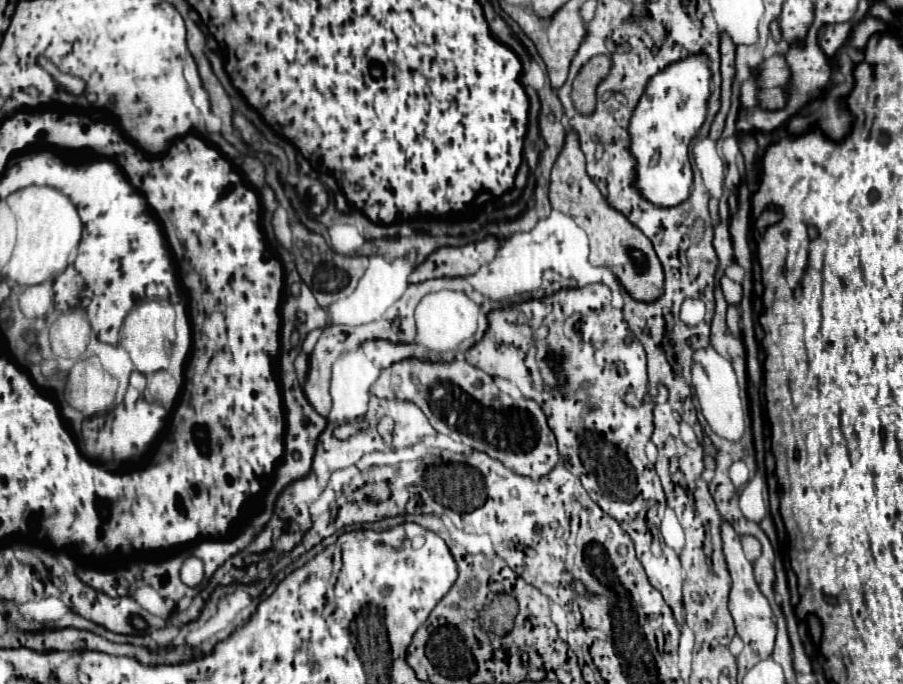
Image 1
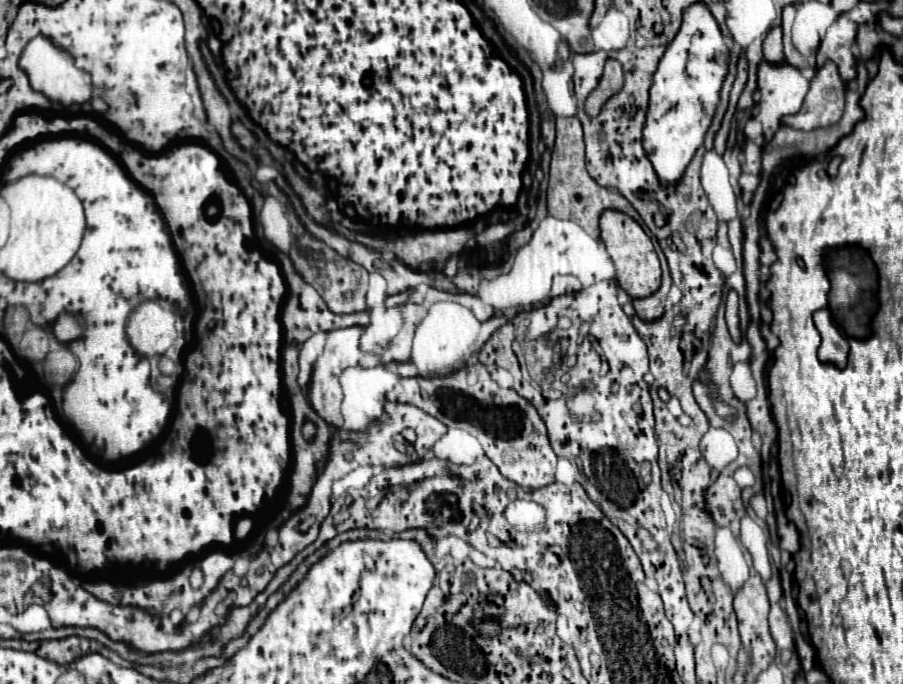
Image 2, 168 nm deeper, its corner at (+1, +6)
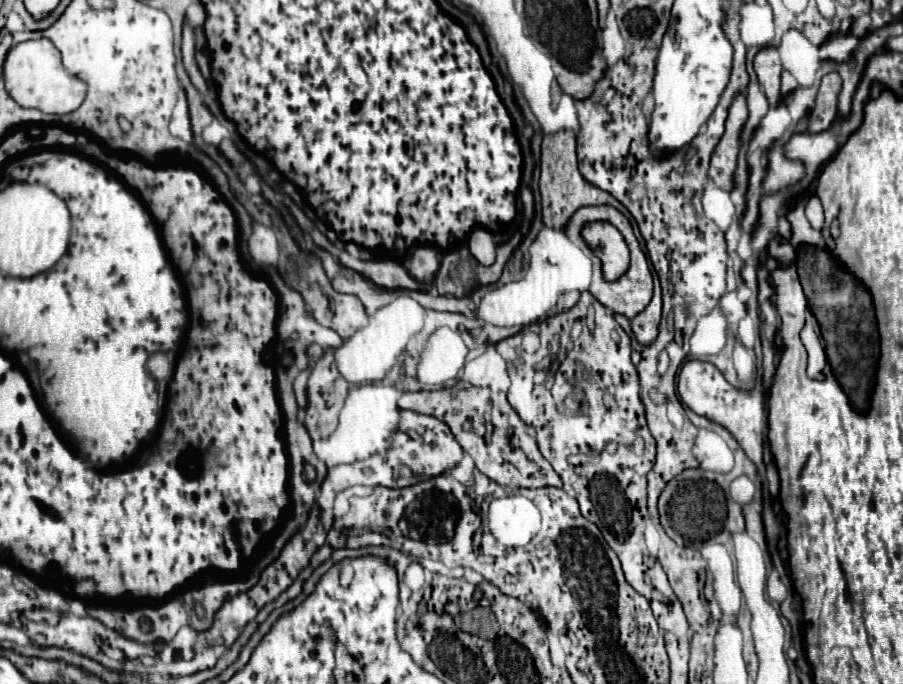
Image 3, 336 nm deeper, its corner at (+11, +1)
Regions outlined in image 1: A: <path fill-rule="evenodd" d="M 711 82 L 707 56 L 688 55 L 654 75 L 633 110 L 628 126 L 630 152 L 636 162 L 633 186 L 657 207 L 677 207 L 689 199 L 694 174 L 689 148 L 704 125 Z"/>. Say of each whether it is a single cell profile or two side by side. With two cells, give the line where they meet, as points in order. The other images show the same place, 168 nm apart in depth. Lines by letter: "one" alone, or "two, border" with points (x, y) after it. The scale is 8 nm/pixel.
A: one

